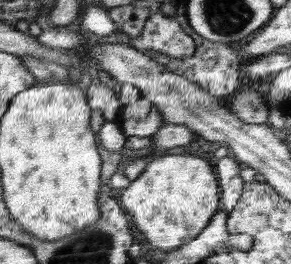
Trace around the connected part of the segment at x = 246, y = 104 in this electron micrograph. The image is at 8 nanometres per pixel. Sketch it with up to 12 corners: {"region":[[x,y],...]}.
{"region":[[235,91],[231,111],[249,124],[266,122],[269,111],[261,93]]}

